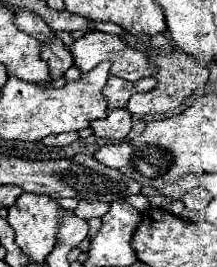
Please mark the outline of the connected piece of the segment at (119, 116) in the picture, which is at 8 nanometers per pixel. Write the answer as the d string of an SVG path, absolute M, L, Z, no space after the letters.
M126 108L108 110L108 116L102 120L92 122L92 130L96 136L124 140L130 132L130 112Z

